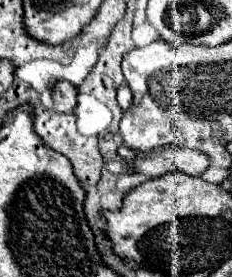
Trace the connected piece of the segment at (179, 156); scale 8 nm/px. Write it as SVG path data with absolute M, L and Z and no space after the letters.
M177 145L157 147L151 153L137 155L133 161L133 171L147 179L155 179L171 171L181 171L191 177L201 177L207 167L209 159L205 159L203 153Z

